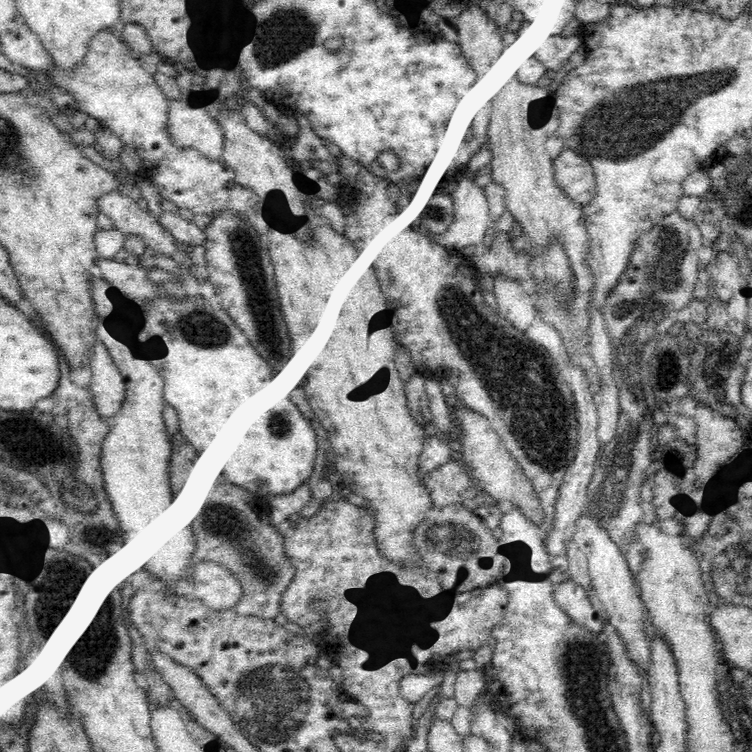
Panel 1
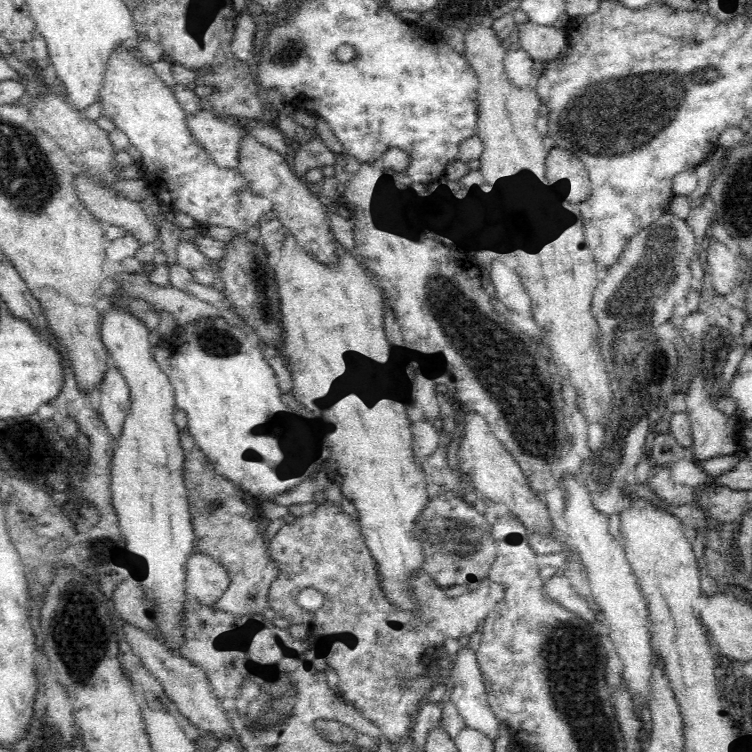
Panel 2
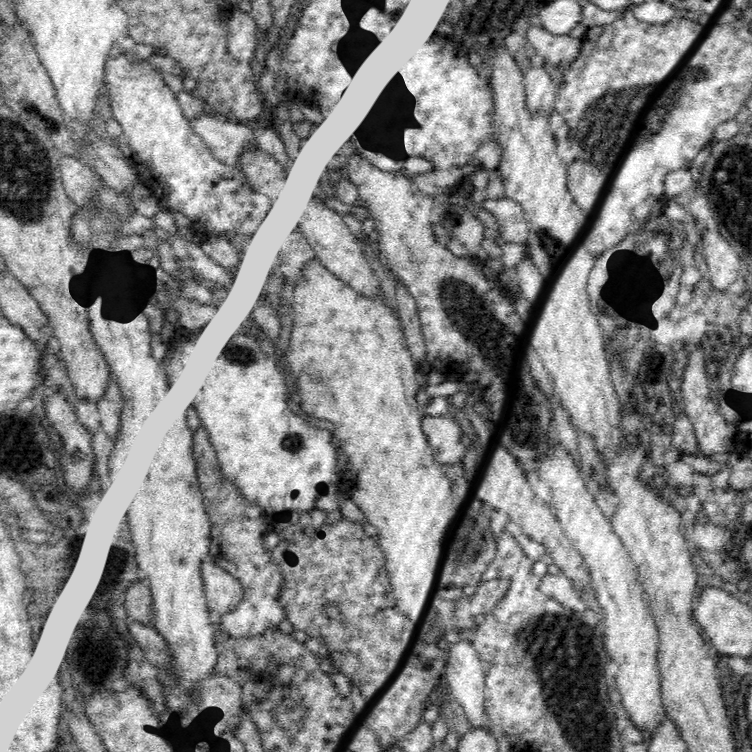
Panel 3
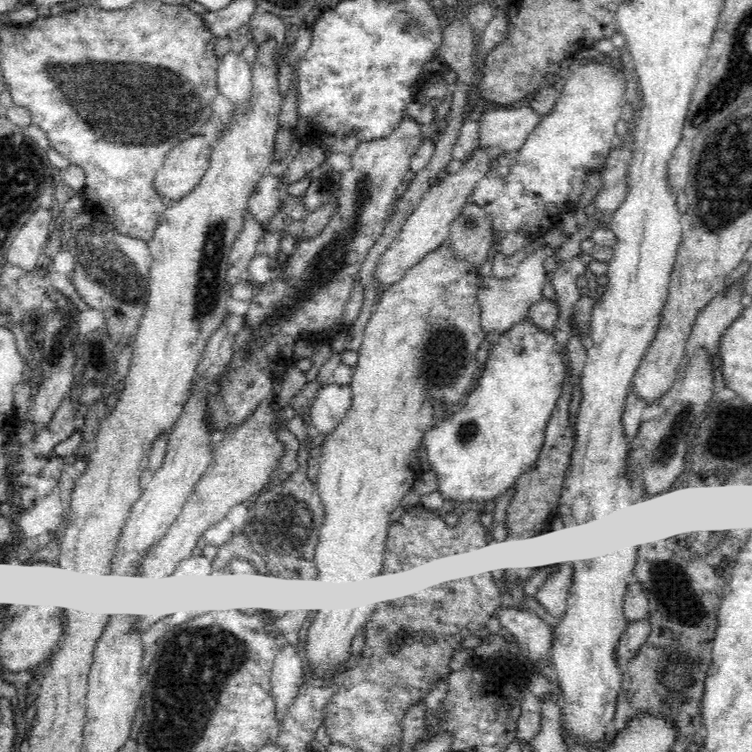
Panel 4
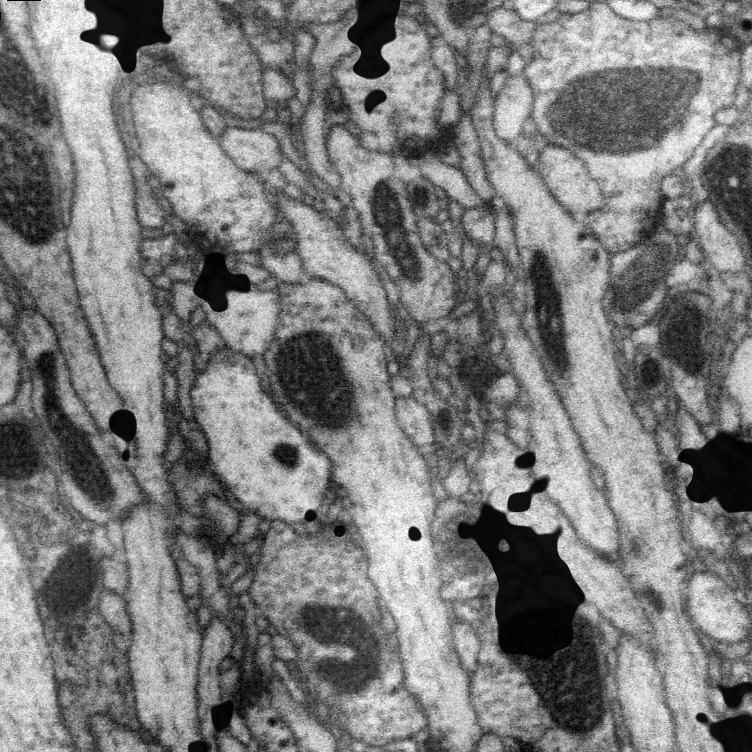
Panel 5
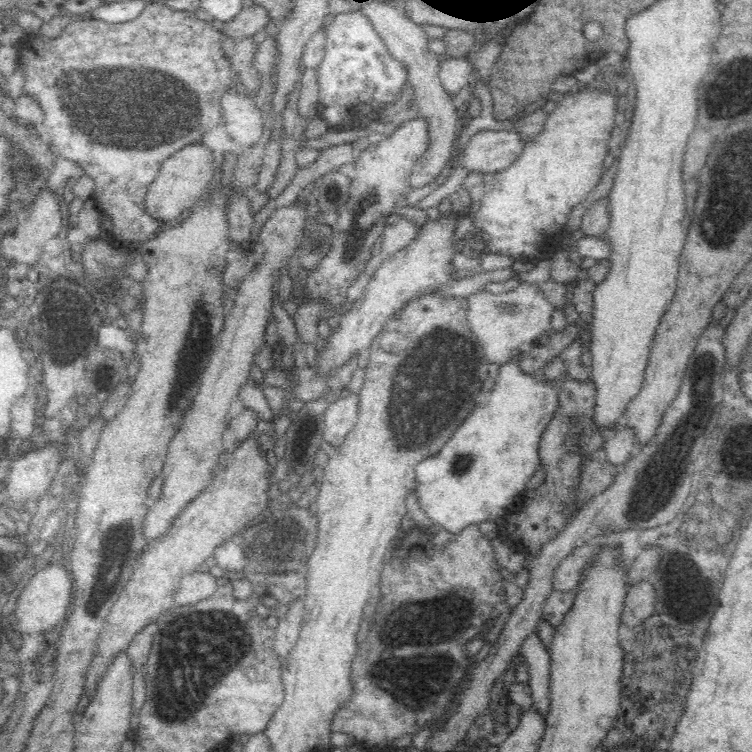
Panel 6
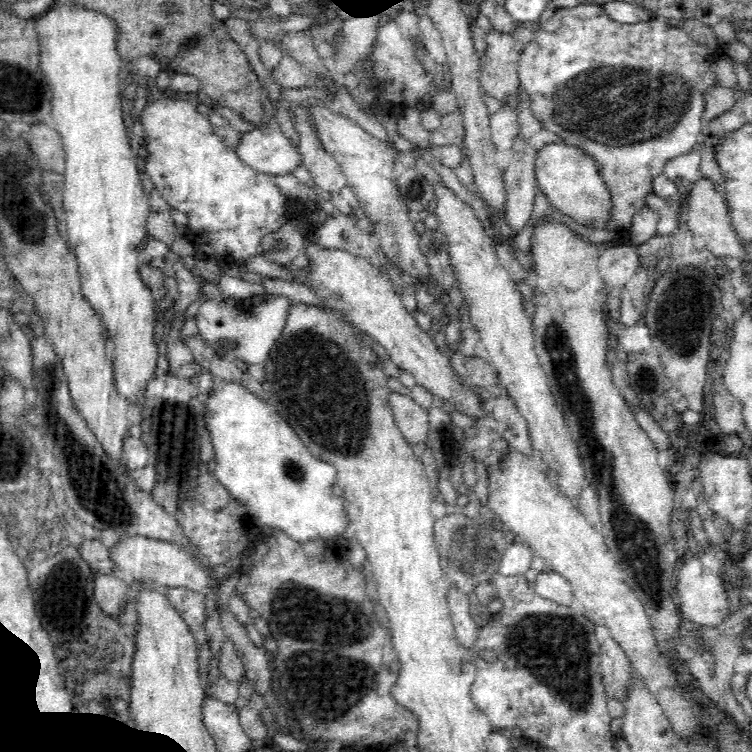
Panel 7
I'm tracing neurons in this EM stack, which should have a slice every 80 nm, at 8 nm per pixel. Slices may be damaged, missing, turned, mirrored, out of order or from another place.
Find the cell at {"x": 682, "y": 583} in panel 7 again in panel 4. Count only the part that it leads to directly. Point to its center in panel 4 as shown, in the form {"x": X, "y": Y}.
{"x": 30, "y": 639}

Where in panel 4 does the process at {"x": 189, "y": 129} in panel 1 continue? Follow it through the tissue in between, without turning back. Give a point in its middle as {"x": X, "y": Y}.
{"x": 502, "y": 130}

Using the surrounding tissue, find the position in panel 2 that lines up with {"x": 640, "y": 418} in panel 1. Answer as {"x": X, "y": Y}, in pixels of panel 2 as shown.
{"x": 634, "y": 413}

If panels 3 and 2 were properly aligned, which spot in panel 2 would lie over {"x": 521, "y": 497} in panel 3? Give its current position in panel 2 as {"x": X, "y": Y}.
{"x": 527, "y": 499}

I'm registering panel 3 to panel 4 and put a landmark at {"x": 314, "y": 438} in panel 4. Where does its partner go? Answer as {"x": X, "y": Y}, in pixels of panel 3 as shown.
{"x": 458, "y": 467}

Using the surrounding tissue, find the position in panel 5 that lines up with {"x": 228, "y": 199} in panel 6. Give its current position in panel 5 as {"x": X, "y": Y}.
{"x": 523, "y": 199}

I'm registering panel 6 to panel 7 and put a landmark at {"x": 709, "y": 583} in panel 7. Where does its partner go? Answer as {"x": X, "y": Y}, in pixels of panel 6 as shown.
{"x": 42, "y": 583}

